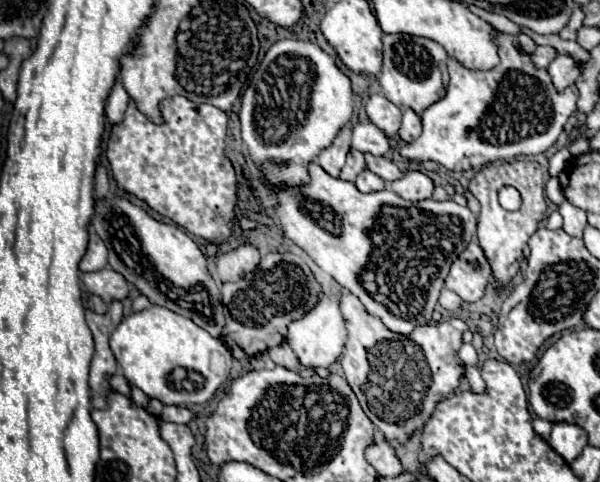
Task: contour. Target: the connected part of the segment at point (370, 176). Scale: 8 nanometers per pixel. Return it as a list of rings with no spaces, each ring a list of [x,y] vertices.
[[[362,170],[354,182],[354,186],[360,190],[360,192],[376,192],[376,190],[384,190],[386,188],[386,182],[376,176],[374,172],[370,170]]]

